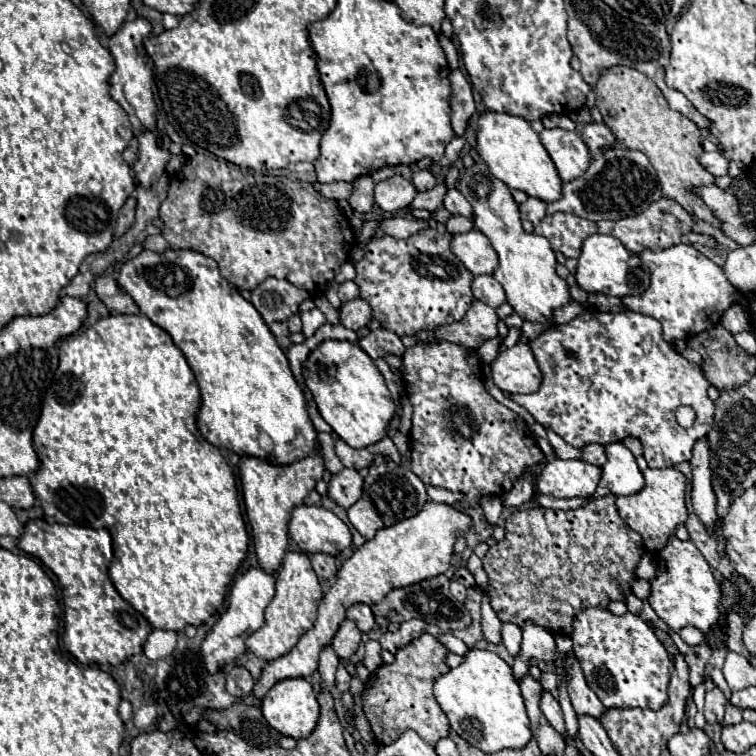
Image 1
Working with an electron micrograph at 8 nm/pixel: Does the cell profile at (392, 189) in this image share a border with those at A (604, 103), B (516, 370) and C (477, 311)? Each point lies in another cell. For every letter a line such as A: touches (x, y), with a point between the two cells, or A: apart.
A: apart
B: apart
C: apart

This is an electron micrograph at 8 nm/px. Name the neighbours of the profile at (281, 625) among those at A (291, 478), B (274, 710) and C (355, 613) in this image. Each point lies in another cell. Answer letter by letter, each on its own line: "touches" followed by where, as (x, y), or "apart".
A: touches (281, 563)
B: apart
C: apart

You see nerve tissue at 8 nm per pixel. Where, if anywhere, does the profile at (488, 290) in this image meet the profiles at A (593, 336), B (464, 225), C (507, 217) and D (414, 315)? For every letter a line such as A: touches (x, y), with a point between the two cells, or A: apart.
A: apart
B: apart
C: touches (501, 286)
D: touches (471, 287)

